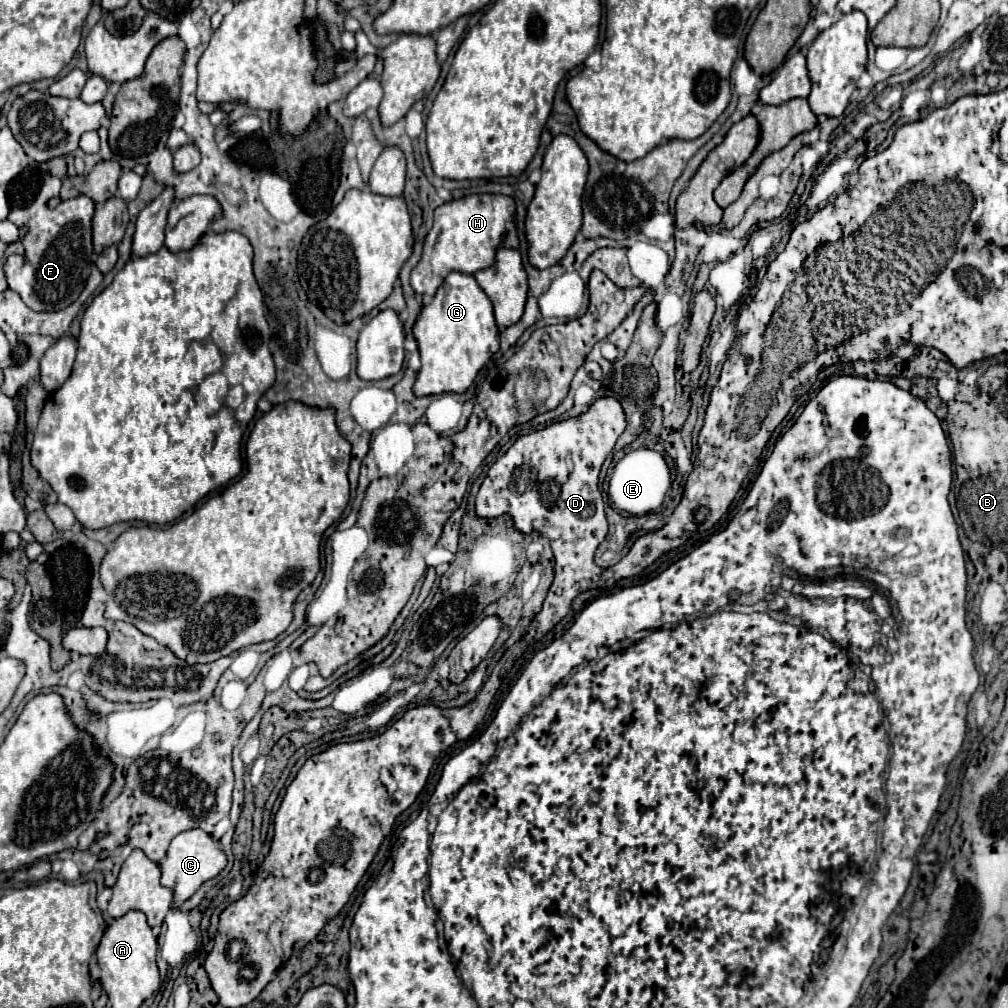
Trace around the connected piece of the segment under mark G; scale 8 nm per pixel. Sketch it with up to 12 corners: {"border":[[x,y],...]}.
{"border":[[448,274],[414,336],[418,398],[466,392],[500,348],[476,278]]}

